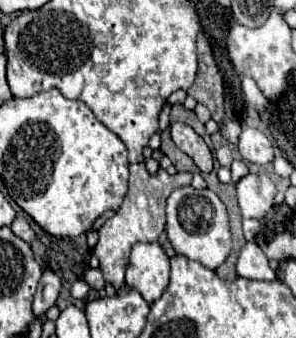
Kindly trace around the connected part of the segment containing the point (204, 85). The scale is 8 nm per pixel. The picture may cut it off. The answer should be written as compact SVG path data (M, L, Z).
M206 32L198 34L198 60L200 70L188 94L192 94L196 102L204 104L210 110L212 120L220 122L224 116L224 78L216 66Z

